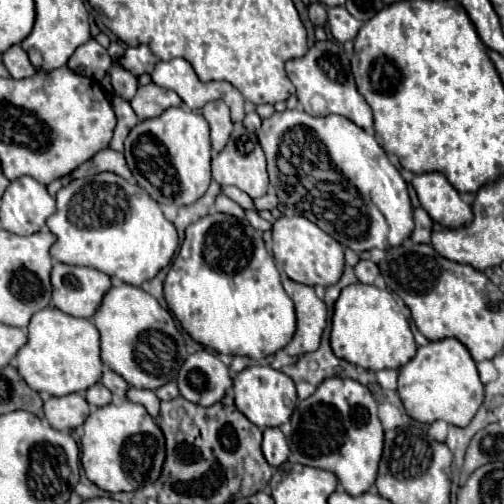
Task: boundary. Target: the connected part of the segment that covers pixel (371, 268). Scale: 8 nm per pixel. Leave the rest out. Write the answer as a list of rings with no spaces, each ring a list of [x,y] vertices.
[[[359,260],[359,264],[355,266],[355,274],[363,284],[373,284],[375,278],[379,276],[379,268],[371,260]]]

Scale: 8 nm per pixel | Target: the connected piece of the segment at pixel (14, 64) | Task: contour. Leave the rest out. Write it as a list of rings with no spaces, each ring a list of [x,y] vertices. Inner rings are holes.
[[[11,46],[5,54],[1,54],[1,62],[11,72],[13,78],[29,78],[39,72],[39,68],[31,66],[31,62],[21,46]]]

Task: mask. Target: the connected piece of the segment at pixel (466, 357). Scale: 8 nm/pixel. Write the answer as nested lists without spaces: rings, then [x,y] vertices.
[[[445,338],[445,340],[429,342],[427,346],[421,346],[415,358],[399,368],[397,392],[401,396],[405,412],[413,420],[423,424],[445,420],[459,428],[465,428],[473,420],[485,396],[475,360],[457,338]]]

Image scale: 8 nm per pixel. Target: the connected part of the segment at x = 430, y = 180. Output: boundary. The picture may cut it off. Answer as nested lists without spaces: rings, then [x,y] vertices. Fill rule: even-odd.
[[[441,172],[415,174],[411,180],[421,206],[433,218],[433,222],[445,228],[465,226],[473,218],[471,206],[459,198],[459,192],[447,182]]]

